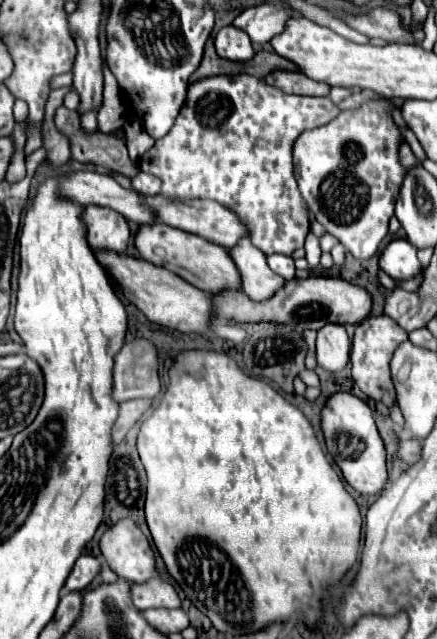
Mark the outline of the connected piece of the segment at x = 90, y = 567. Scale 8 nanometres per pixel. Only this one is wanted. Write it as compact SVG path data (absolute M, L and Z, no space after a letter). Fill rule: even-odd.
M81 554L65 582L65 590L83 592L99 574L101 574L101 560L97 560L93 554Z

